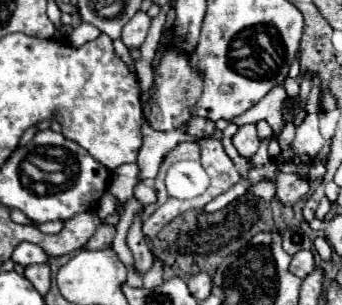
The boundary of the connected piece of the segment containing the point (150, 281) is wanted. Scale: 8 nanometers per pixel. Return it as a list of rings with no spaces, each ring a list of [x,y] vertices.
[[[155,258],[153,266],[143,274],[143,282],[145,282],[145,288],[155,288],[165,282],[163,280],[163,262],[159,258]]]

